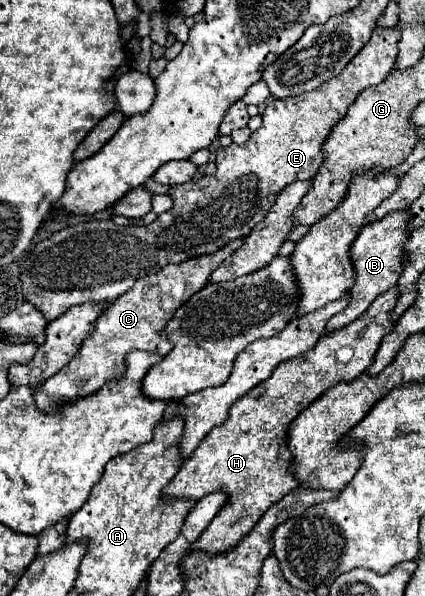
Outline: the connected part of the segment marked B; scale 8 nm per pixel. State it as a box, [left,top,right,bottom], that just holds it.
[326,211,408,335]

